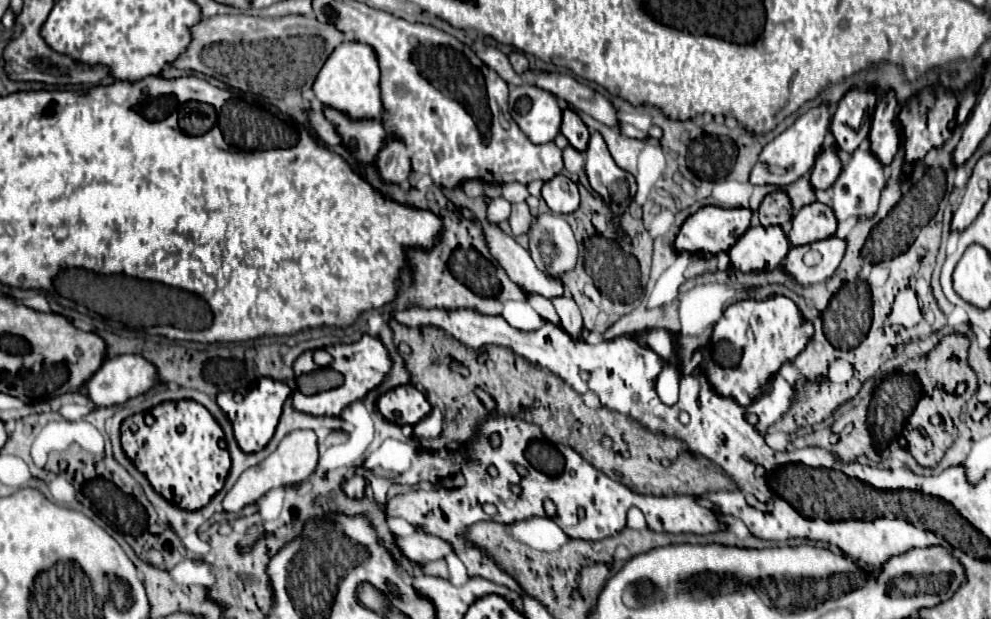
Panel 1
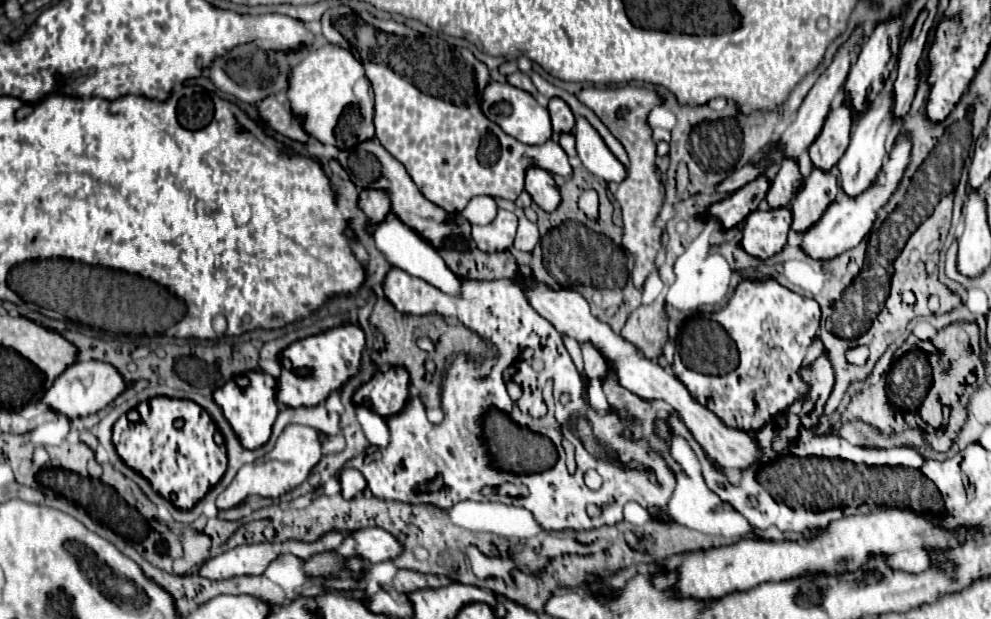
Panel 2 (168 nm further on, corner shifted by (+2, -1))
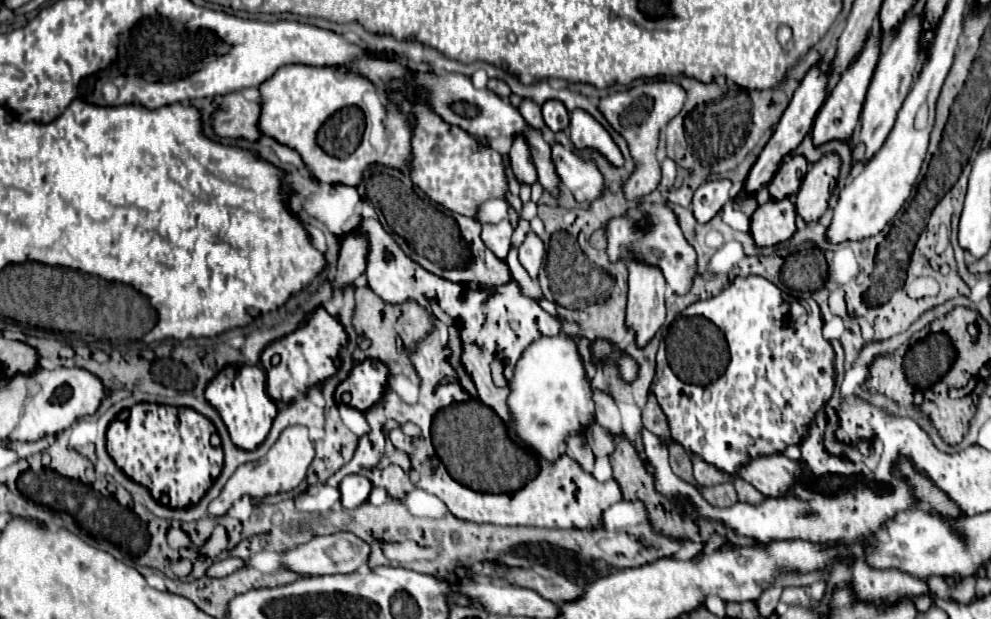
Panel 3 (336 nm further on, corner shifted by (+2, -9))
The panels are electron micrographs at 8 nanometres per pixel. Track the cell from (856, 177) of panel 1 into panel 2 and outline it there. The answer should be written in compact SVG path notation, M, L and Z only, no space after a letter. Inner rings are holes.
M887 90L887 92L883 92L883 98L879 102L869 106L869 110L859 118L859 122L851 130L851 144L837 164L839 188L851 198L857 198L865 190L869 190L869 186L873 186L873 182L877 180L879 170L883 168L883 160L887 156L887 148L885 148L887 134L891 132L893 122L895 122L891 108L893 108L893 94L891 94L891 90Z

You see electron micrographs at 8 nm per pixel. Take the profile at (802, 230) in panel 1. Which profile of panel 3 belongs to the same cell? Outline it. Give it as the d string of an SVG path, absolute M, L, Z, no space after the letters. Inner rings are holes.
M823 154L815 164L811 164L805 174L801 188L795 196L797 214L803 216L805 222L819 220L829 208L829 198L837 188L841 158L839 154Z

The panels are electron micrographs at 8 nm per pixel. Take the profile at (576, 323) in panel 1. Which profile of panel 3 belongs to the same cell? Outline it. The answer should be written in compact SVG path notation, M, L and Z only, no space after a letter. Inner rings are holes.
M595 392L593 400L595 400L595 418L597 418L599 426L611 436L621 436L621 432L623 432L621 416L619 416L619 408L617 408L615 400L607 392Z

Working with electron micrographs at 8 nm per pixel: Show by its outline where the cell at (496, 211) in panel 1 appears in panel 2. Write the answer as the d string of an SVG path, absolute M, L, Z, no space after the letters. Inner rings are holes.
M499 208L493 222L485 226L473 224L471 238L479 250L491 254L497 250L507 250L513 244L515 230L517 230L517 216L509 210Z

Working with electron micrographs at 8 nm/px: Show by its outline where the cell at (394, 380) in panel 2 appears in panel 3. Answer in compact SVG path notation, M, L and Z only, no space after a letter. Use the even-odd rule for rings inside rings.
M363 360L355 364L351 374L335 388L335 402L357 410L367 410L383 396L389 370L379 360Z

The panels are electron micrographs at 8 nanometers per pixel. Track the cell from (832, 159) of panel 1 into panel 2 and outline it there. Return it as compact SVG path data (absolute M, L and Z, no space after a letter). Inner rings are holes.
M843 104L837 110L829 112L821 134L809 148L809 156L815 168L829 172L849 146L849 128L851 128L851 110Z

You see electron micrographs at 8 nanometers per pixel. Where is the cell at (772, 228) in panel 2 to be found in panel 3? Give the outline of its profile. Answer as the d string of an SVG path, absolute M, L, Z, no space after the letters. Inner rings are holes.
M791 198L769 200L751 216L751 234L757 246L775 246L795 232L795 206Z

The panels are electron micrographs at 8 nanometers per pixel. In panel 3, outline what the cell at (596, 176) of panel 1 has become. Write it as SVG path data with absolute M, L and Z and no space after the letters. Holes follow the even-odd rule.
M577 108L571 112L569 134L575 148L595 148L607 156L613 166L623 166L623 154L613 142L611 134L585 110Z

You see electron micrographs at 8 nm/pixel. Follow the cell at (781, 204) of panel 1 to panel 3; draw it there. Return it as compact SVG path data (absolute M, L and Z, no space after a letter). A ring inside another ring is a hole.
M791 156L785 158L781 162L781 166L777 168L773 180L769 182L769 192L771 198L779 200L779 198L789 198L797 194L797 188L801 184L801 176L805 176L809 164L805 160L805 156Z

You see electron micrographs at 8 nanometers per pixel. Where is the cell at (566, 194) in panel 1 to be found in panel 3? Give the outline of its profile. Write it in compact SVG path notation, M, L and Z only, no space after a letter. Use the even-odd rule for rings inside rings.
M515 136L511 150L509 150L509 158L511 158L511 168L517 176L519 182L525 184L533 184L537 180L537 172L531 160L531 152L529 152L529 144L523 136Z

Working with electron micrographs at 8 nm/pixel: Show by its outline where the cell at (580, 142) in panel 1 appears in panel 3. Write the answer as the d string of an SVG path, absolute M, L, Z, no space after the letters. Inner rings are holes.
M547 100L543 106L543 120L545 124L553 130L553 132L559 132L559 130L565 130L569 126L569 112L567 108L559 102L559 100Z

